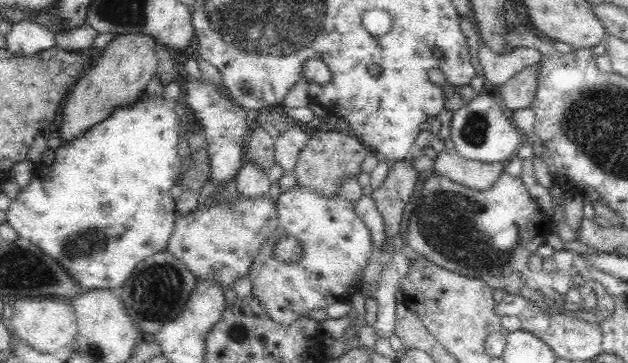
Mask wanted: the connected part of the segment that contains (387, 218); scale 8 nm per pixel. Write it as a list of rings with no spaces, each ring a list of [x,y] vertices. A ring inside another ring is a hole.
[[[395,161],[391,164],[382,186],[378,186],[371,193],[371,197],[383,216],[387,236],[386,245],[389,247],[392,247],[390,243],[392,236],[400,232],[402,210],[416,188],[418,173],[412,169],[408,161]]]

